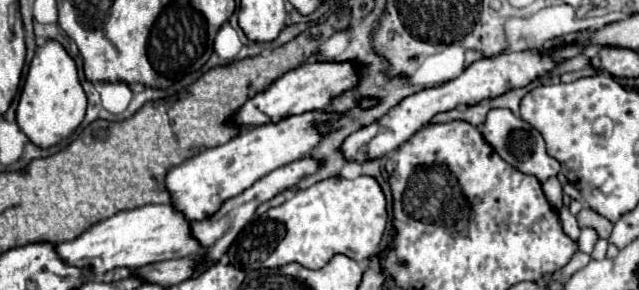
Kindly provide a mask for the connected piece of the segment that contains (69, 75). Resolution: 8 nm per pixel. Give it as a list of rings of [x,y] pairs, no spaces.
[[[55,40],[37,48],[17,106],[17,124],[23,130],[23,134],[35,146],[51,148],[75,132],[75,128],[85,118],[85,108],[87,98],[79,84],[77,66],[65,52],[65,48]]]

